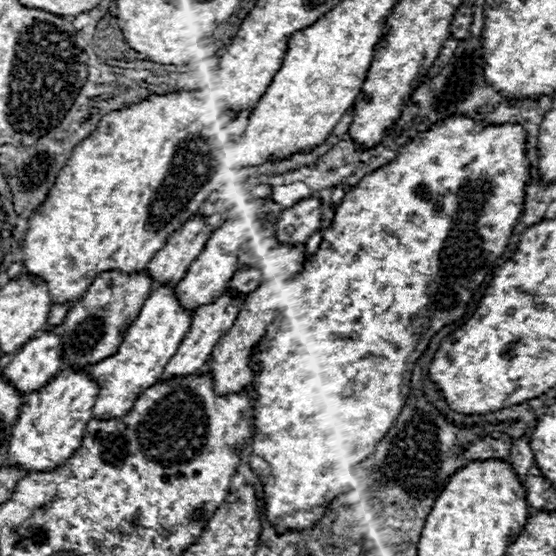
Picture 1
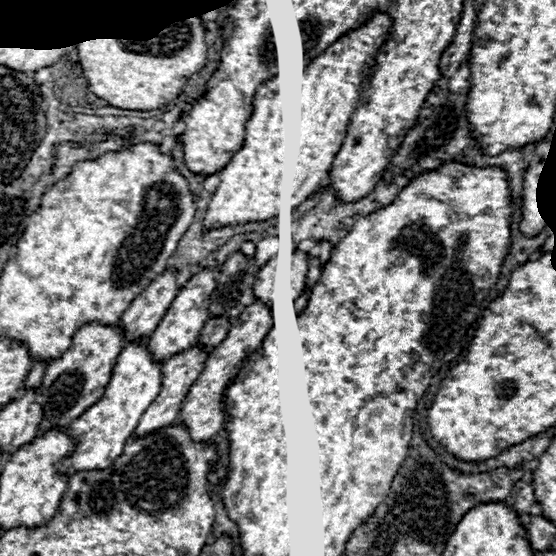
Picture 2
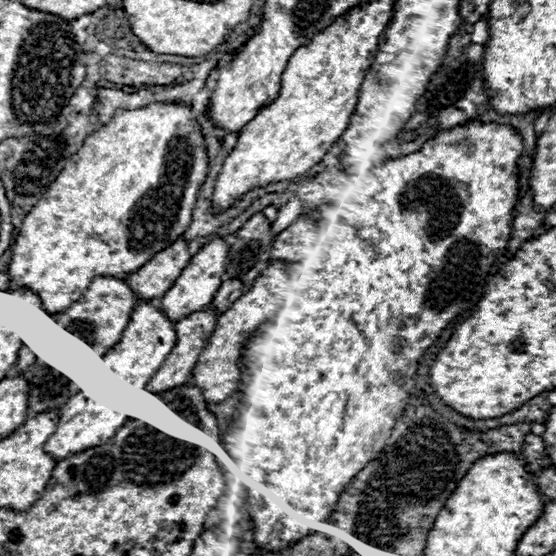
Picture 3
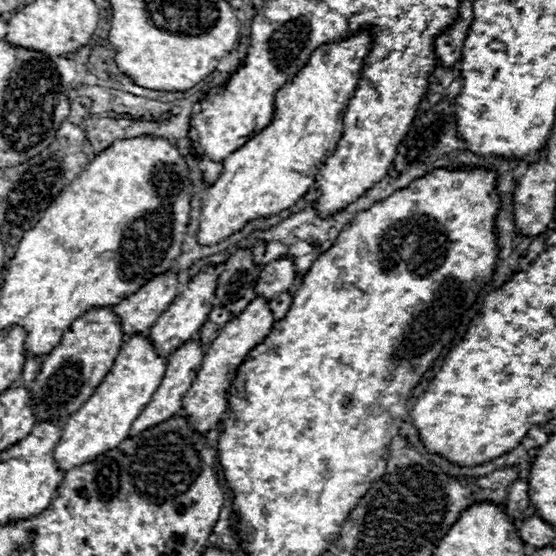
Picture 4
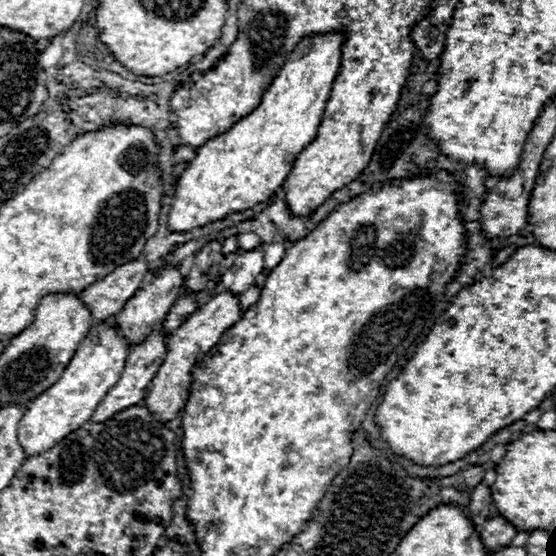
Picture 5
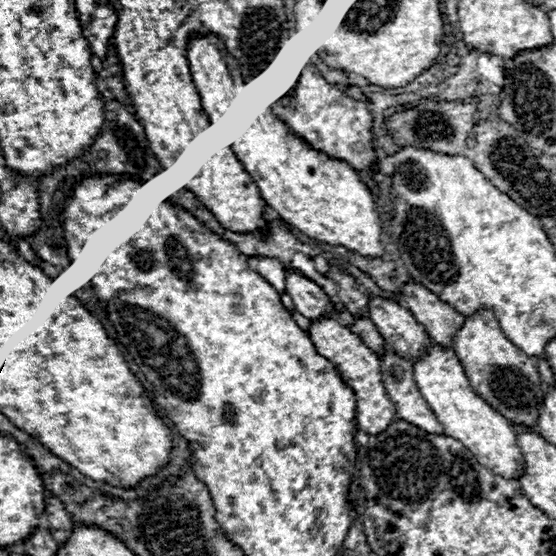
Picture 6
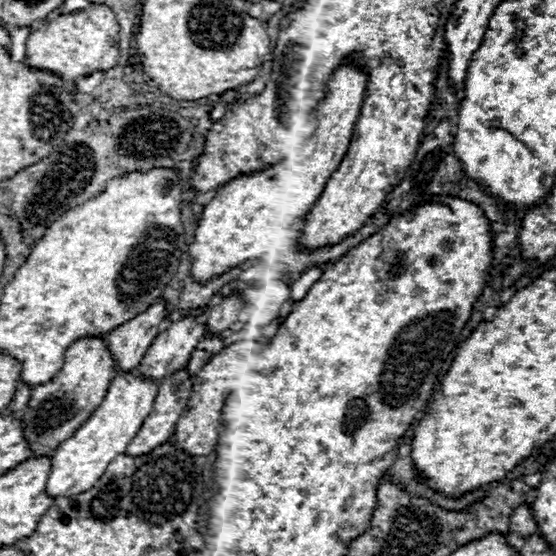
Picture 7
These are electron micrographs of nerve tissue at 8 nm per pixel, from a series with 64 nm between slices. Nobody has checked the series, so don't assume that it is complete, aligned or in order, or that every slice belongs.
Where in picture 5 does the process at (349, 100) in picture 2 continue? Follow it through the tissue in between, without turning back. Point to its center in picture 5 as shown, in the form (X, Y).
(244, 168)

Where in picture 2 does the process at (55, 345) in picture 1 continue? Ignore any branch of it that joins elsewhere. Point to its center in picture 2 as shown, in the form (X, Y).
(16, 426)

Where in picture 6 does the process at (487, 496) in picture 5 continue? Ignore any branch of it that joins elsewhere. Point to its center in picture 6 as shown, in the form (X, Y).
(56, 517)

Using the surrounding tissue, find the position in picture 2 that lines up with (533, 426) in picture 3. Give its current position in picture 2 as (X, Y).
(520, 479)

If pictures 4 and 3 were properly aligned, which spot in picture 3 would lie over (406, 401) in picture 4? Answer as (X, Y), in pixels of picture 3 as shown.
(415, 368)

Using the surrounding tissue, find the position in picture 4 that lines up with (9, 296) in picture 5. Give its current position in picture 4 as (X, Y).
(35, 323)

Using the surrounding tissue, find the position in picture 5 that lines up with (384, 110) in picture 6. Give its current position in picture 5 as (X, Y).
(156, 101)

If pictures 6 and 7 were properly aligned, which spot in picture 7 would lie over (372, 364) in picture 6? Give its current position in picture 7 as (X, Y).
(207, 374)

